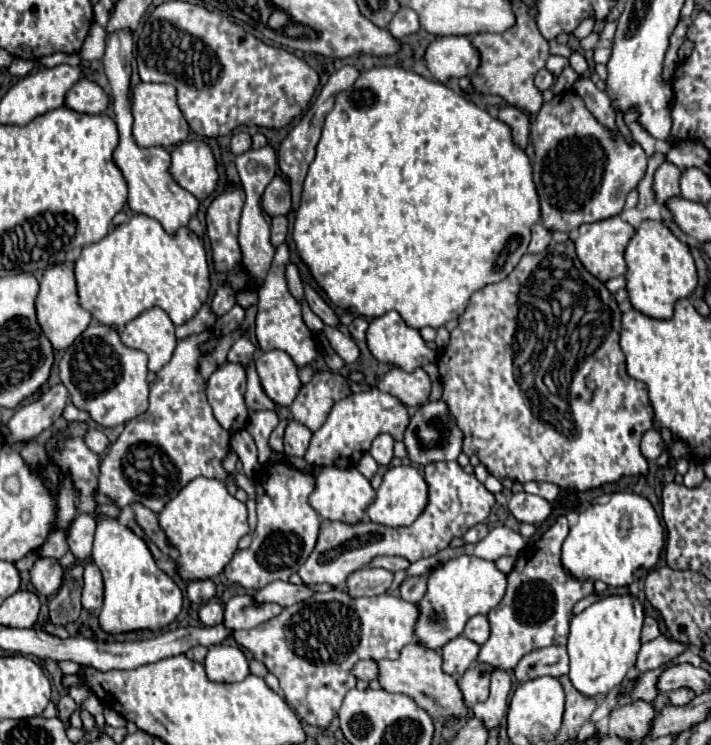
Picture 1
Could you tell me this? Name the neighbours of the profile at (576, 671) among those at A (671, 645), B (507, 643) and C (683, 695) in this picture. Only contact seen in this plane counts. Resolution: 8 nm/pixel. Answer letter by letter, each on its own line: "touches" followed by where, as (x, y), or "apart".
A: touches (637, 656)
B: touches (568, 629)
C: apart

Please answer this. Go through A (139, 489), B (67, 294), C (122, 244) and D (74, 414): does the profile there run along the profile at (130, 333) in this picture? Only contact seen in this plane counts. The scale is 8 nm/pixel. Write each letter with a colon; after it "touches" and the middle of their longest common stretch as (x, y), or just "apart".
A: touches (171, 357)
B: apart
C: touches (149, 309)
D: apart

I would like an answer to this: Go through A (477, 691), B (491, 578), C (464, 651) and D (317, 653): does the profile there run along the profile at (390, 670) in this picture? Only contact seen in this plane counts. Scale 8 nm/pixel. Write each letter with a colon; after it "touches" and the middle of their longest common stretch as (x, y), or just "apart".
A: touches (462, 693)
B: touches (426, 647)
C: touches (443, 668)
D: touches (399, 654)

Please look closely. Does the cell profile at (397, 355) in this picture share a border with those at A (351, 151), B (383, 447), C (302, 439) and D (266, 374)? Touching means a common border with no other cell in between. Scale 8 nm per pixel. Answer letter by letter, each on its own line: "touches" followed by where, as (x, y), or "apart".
A: touches (401, 319)
B: apart
C: apart
D: apart

